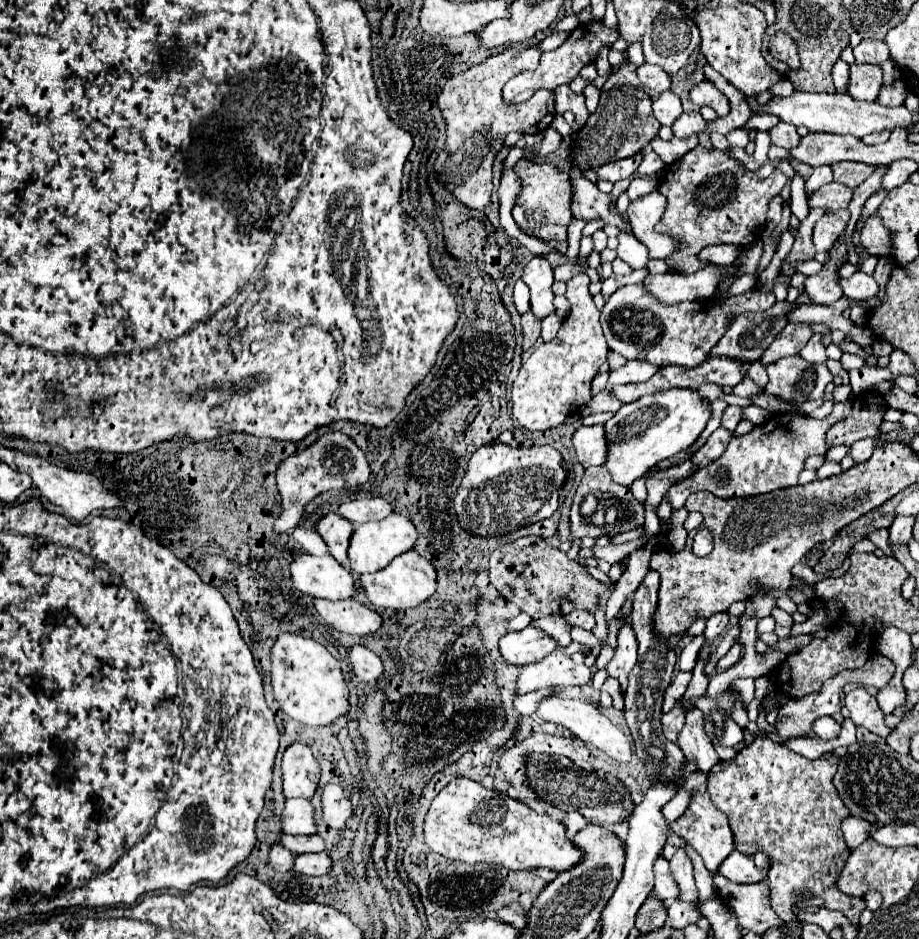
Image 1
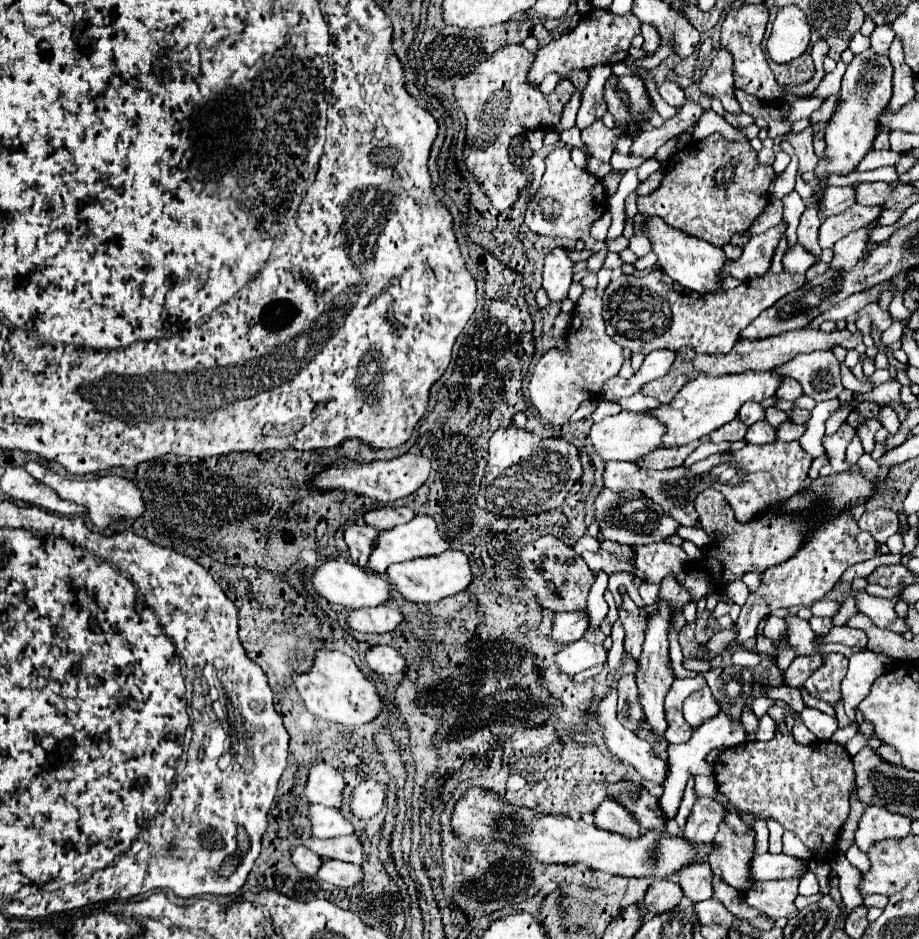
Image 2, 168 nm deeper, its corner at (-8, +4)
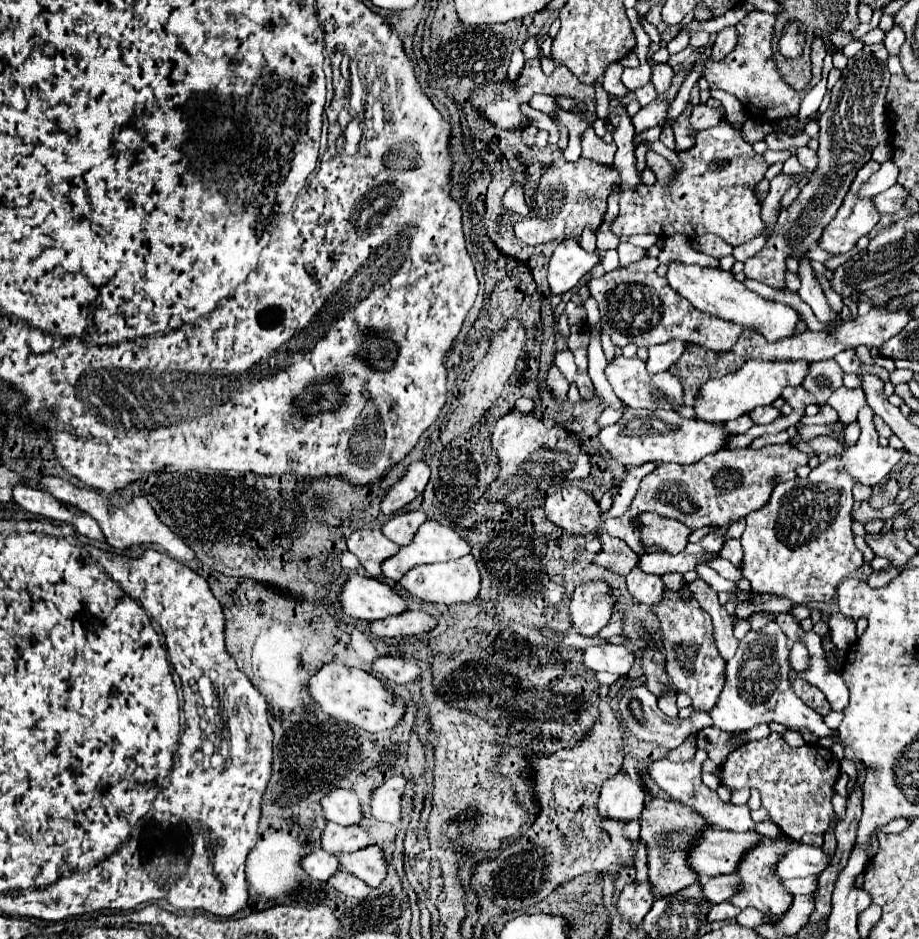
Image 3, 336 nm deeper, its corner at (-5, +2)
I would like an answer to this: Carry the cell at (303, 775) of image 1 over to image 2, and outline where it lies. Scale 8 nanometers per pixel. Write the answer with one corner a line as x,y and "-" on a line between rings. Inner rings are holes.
320,763
310,767
308,783
306,783
306,797
310,803
320,803
324,807
342,807
342,791
344,791
344,777
328,763

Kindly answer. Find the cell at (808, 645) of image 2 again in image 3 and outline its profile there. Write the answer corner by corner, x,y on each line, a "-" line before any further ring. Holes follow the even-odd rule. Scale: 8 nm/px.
795,641
795,645
791,647
789,661
791,661
791,667
793,667
793,669
797,669
797,671
803,671
803,669
807,669
809,655
807,655
807,647
805,647
805,643
801,643
801,641

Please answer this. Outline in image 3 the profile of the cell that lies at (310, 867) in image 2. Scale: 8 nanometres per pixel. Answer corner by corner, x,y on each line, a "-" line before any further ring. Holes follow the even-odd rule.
317,849
301,859
301,869
305,873
309,873
311,879
327,881
339,869
339,861
333,855
329,855
327,851

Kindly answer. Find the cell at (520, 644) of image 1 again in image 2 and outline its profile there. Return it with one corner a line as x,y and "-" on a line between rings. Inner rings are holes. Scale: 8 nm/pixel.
564,611
564,613
556,613
554,617
554,629
548,635
550,643
572,643
584,637
584,633
588,631
590,619
586,611

